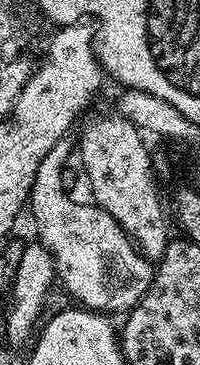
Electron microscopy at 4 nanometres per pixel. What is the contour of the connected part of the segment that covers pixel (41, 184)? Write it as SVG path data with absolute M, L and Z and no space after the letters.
M66 137L55 141L55 145L43 157L39 169L35 173L33 188L29 190L28 210L33 210L33 223L37 226L39 242L41 246L53 254L53 264L57 270L57 279L69 290L70 300L76 301L80 306L102 313L128 313L133 306L149 292L149 287L153 284L155 267L150 260L146 259L139 250L136 243L125 234L125 230L107 213L104 209L94 205L92 202L76 203L73 199L68 199L61 192L61 174L65 171L65 162L69 159L69 150L74 150L75 143L72 138Z

